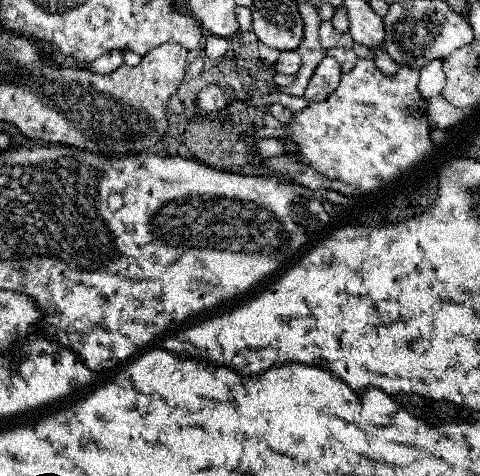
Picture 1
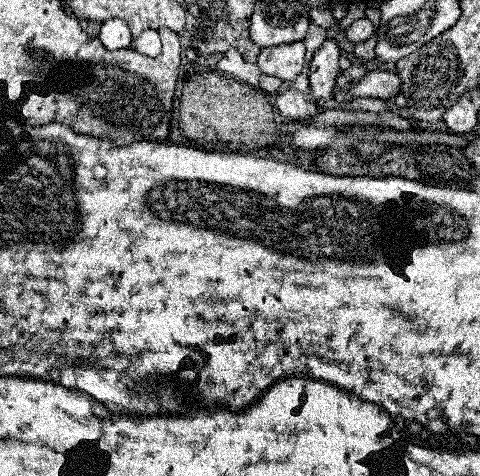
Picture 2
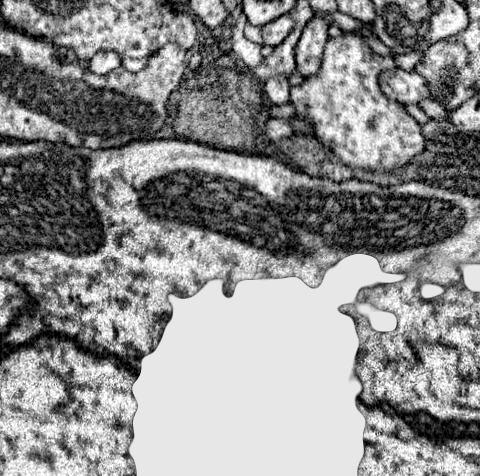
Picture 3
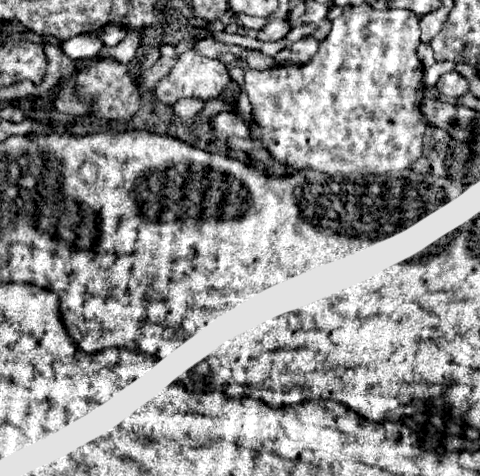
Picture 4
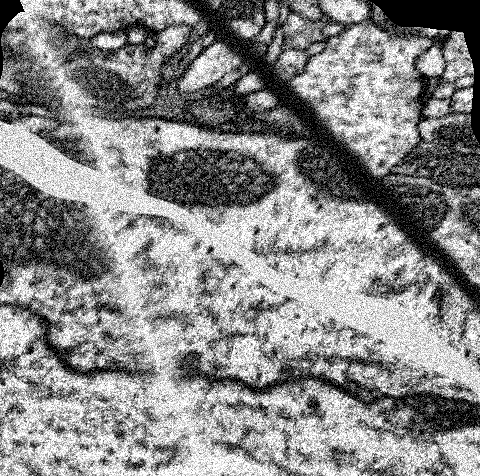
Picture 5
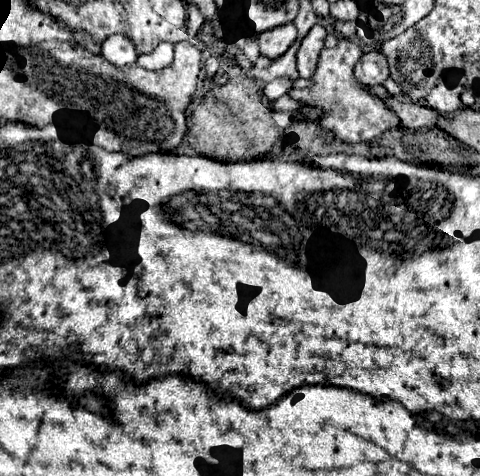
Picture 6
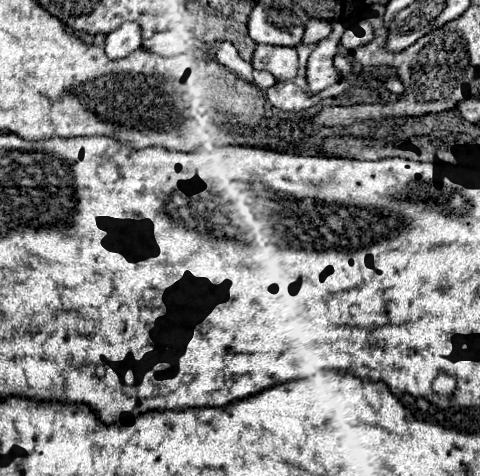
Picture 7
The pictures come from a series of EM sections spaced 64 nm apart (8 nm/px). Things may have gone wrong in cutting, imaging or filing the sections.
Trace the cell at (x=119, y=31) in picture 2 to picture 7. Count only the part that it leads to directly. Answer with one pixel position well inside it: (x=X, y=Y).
(x=126, y=40)

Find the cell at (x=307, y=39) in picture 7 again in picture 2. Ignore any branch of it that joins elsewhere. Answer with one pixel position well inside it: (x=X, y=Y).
(x=323, y=16)

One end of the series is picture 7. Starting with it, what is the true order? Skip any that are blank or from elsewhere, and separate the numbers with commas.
7, 2, 6, 3, 1, 5, 4

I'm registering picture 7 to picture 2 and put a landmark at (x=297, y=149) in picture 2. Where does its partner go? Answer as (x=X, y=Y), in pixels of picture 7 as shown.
(x=284, y=136)

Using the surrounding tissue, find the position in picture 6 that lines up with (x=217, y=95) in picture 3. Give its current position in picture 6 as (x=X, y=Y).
(x=230, y=109)

